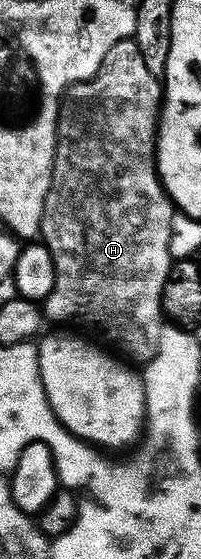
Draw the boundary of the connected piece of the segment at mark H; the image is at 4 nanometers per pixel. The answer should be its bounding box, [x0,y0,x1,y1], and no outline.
[40,38,174,365]

